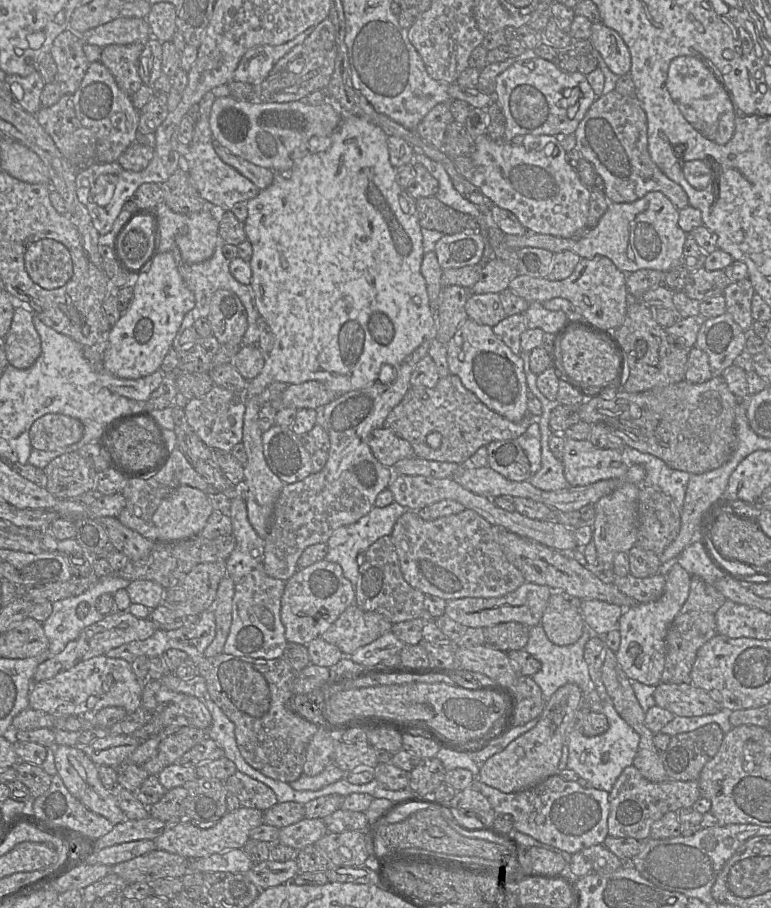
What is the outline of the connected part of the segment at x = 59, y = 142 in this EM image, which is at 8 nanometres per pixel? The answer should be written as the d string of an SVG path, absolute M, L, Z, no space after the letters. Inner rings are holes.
M101 61L90 63L79 88L73 94L62 95L51 107L41 107L36 119L61 154L78 171L94 163L117 161L131 144L142 139L138 134L139 111Z

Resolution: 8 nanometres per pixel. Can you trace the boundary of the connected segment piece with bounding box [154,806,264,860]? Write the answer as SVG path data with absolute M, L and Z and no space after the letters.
M241 806L227 813L213 826L201 828L196 821L182 820L173 825L167 825L166 830L154 840L157 850L180 855L188 860L208 857L231 849L243 849L249 840L250 832L262 824L263 812L258 809Z

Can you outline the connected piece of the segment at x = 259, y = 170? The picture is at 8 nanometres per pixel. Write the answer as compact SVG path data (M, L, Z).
M213 139L213 146L219 157L228 165L236 169L248 178L261 191L269 187L273 182L274 172L268 168L257 166L239 156L234 155L228 149Z

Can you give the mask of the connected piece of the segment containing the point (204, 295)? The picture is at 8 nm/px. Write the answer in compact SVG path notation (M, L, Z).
M220 236L217 241L217 245L215 247L215 251L212 257L204 262L196 263L196 264L188 264L183 261L179 261L179 272L187 285L187 287L191 290L195 297L195 306L192 310L190 310L183 318L181 326L179 327L176 336L172 343L172 348L180 348L180 339L182 333L189 327L193 326L195 321L207 317L210 312L210 304L212 300L213 294L219 289L227 289L233 291L240 299L243 304L246 313L247 313L247 322L248 327L242 339L242 345L245 346L258 346L259 342L259 329L257 325L257 319L259 317L259 312L254 306L252 291L250 289L250 285L244 285L238 282L230 272L230 261L227 260L223 254L223 246L225 242L223 238Z

